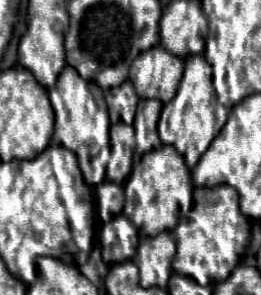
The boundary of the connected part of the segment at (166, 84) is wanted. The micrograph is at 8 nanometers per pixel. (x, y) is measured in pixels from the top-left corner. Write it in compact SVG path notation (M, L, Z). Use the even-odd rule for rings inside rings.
M157 45L137 55L130 67L129 80L135 85L139 97L167 103L175 97L181 75L183 59Z

